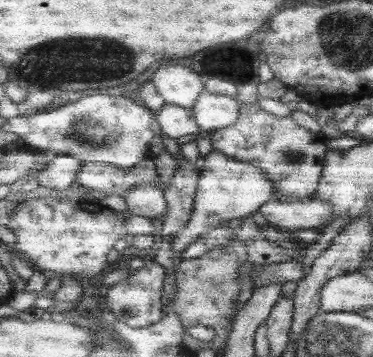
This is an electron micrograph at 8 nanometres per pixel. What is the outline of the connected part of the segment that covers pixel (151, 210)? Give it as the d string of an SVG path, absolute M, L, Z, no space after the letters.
M142 183L128 191L125 200L130 212L135 215L143 215L150 219L159 217L163 221L166 220L169 209L166 190L158 185Z

